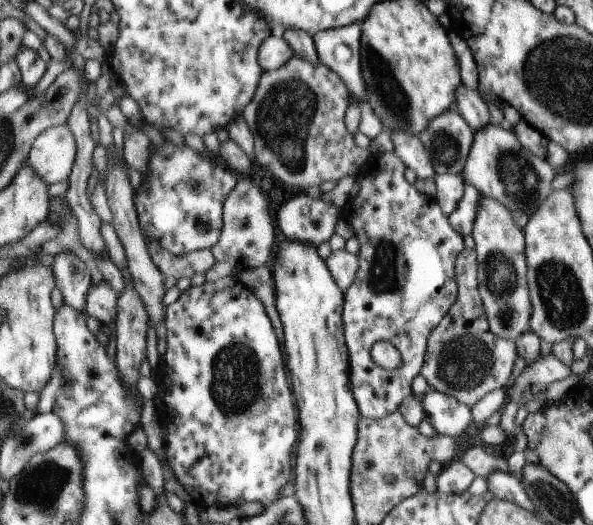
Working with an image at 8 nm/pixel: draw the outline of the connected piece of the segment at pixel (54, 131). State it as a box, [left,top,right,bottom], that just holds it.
[28,123,78,185]

